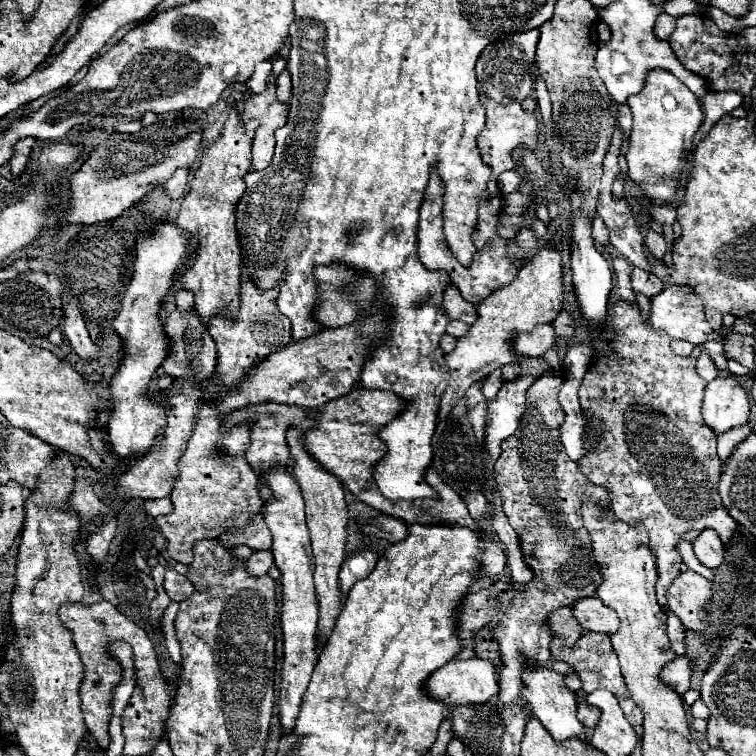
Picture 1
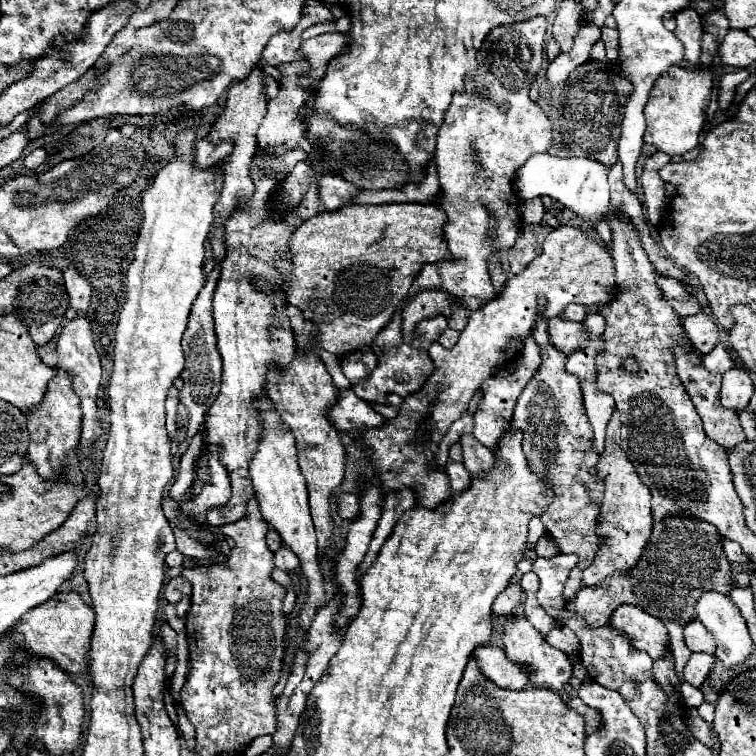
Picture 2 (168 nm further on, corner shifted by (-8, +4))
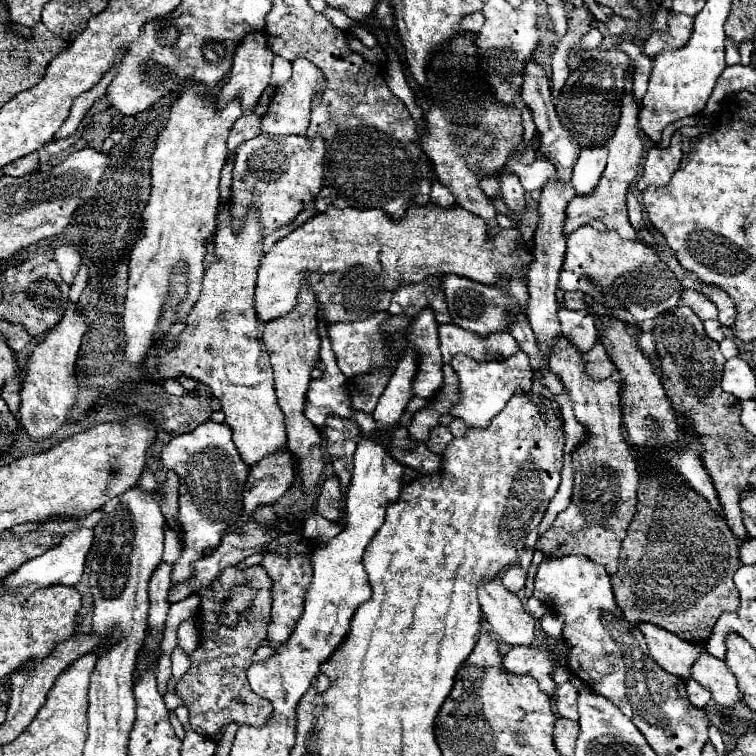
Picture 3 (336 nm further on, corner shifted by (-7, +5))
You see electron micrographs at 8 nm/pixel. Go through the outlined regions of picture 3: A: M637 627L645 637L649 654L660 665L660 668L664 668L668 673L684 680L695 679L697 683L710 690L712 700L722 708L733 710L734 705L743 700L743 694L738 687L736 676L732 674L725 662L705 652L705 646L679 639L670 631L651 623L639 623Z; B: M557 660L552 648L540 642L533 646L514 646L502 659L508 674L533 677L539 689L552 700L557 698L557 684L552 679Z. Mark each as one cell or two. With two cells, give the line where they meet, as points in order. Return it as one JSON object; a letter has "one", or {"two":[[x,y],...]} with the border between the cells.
{"A":{"two":[[704,652],[692,664],[690,669],[691,678]]},"B":"one"}

